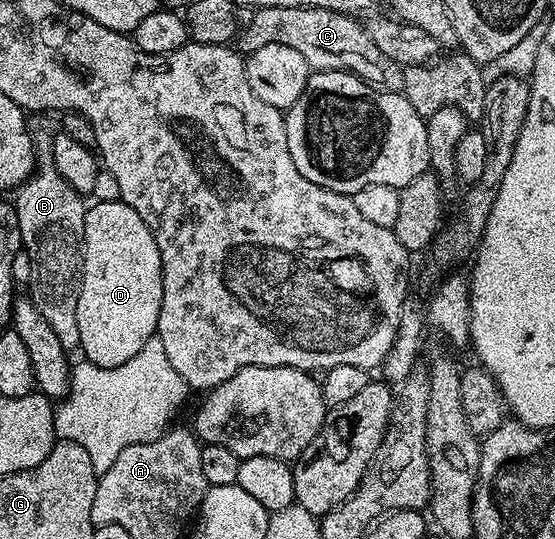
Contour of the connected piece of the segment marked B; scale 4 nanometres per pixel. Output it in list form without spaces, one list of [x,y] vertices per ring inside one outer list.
[[[45,154],[36,161],[35,174],[16,189],[17,210],[16,231],[21,232],[25,243],[23,255],[29,259],[31,274],[27,281],[28,299],[47,318],[47,326],[55,330],[59,342],[66,350],[80,349],[79,326],[75,322],[77,289],[79,287],[79,269],[83,241],[81,235],[85,229],[85,213],[82,193],[76,192],[55,170],[52,155]]]

